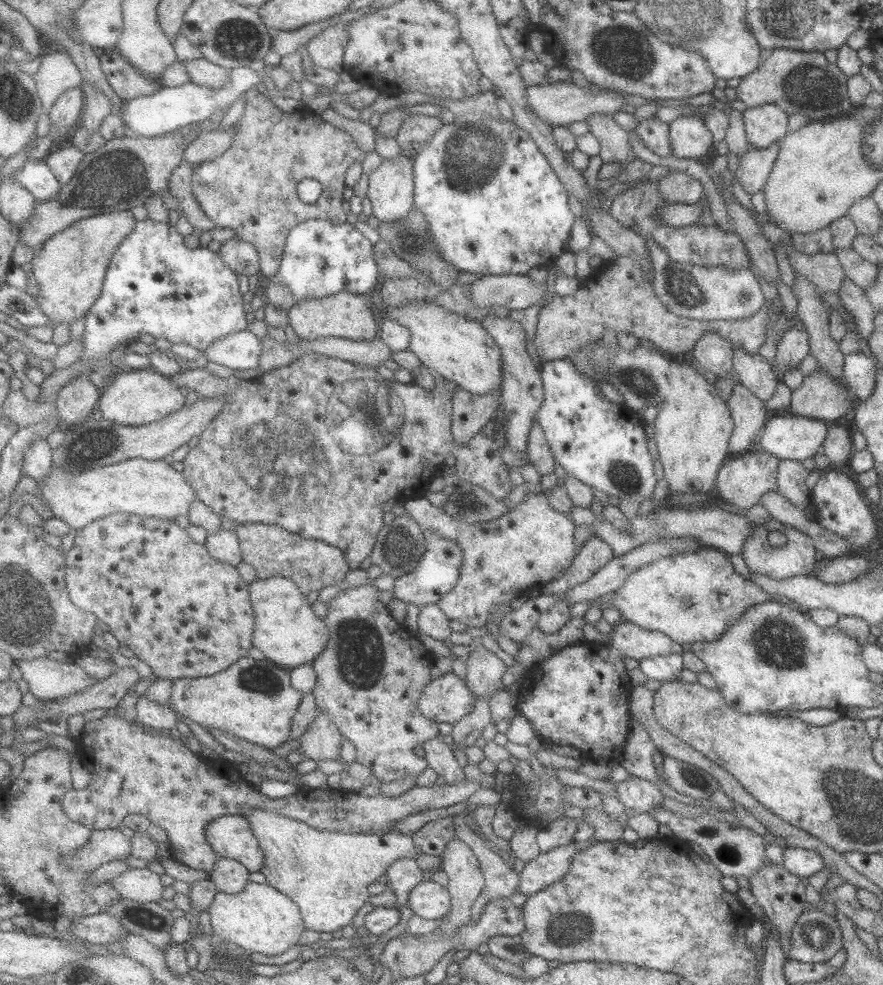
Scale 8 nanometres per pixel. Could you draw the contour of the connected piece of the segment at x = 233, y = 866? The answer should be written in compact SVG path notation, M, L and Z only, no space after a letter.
M221 857L209 876L211 882L217 883L219 891L239 894L248 886L250 873L251 871L239 860Z

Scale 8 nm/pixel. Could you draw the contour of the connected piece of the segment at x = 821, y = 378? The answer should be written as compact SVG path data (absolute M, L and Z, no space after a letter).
M817 369L802 378L797 390L791 391L790 410L795 416L835 421L847 414L852 401L850 390L837 384L825 369Z

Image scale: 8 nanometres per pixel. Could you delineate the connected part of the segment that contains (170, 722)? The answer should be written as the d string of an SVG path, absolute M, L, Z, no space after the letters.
M145 694L138 700L136 709L139 724L162 730L163 733L176 728L179 721L178 714L175 714L170 706L163 706L159 702L149 700Z

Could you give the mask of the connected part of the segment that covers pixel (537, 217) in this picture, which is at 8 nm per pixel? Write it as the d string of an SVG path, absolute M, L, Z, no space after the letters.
M467 106L465 114L457 117L452 124L443 125L437 134L431 138L431 142L421 150L421 154L415 158L414 173L416 182L416 206L421 209L427 217L430 224L431 236L437 244L439 254L443 260L457 265L462 272L479 273L487 275L504 275L504 274L529 274L530 270L535 267L544 268L555 264L565 252L568 251L569 237L571 231L578 219L571 208L569 208L569 192L557 176L557 172L549 163L548 157L540 150L540 146L533 140L531 134L520 128L515 120L491 117L478 113L472 106Z

